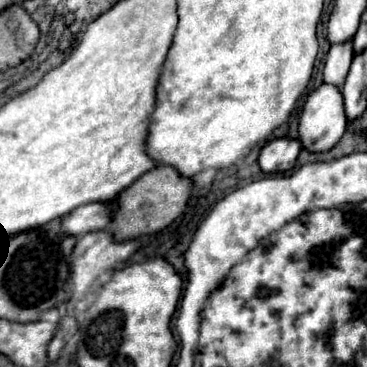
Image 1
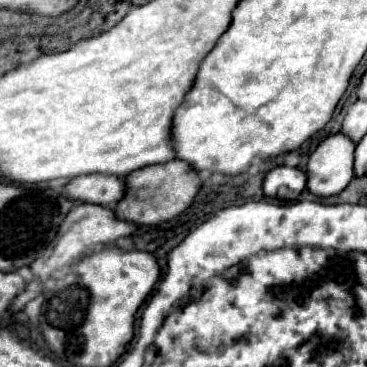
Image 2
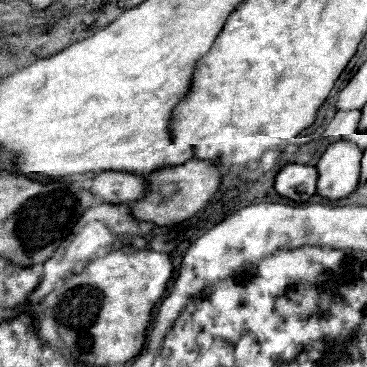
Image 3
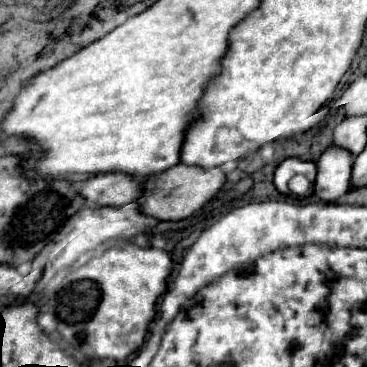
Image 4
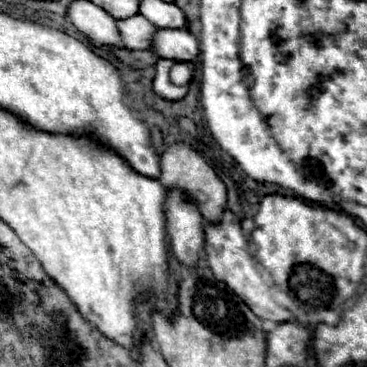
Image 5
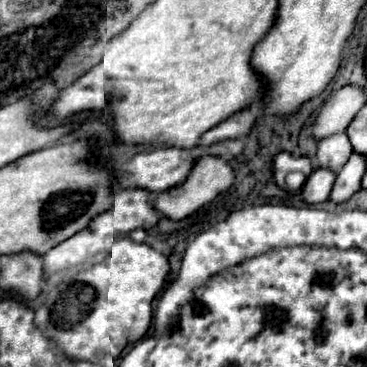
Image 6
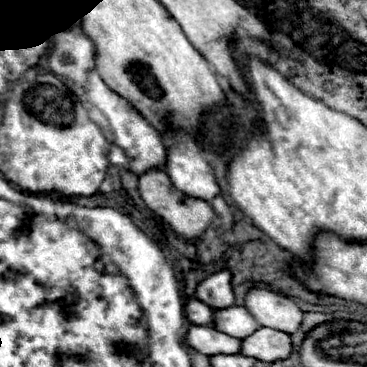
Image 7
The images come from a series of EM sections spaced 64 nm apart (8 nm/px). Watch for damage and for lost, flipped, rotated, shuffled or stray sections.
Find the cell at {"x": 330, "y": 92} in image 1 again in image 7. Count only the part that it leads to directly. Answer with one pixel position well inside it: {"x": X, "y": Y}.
{"x": 199, "y": 314}

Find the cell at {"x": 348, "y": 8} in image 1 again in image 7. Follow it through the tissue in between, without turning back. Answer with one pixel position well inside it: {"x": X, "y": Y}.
{"x": 274, "y": 312}

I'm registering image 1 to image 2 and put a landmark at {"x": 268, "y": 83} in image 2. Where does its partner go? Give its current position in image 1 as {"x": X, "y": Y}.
{"x": 237, "y": 64}

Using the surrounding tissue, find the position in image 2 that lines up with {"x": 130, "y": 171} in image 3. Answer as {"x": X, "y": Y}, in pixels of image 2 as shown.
{"x": 120, "y": 172}

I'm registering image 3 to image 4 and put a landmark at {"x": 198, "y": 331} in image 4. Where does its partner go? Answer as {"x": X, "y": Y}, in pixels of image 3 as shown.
{"x": 200, "y": 335}

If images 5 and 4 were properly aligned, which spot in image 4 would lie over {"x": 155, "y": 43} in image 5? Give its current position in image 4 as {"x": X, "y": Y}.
{"x": 334, "y": 161}

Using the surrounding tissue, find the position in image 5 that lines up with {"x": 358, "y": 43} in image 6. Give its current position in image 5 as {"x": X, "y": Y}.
{"x": 38, "y": 20}

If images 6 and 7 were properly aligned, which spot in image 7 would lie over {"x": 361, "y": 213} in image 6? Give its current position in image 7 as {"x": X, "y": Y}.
{"x": 192, "y": 365}

